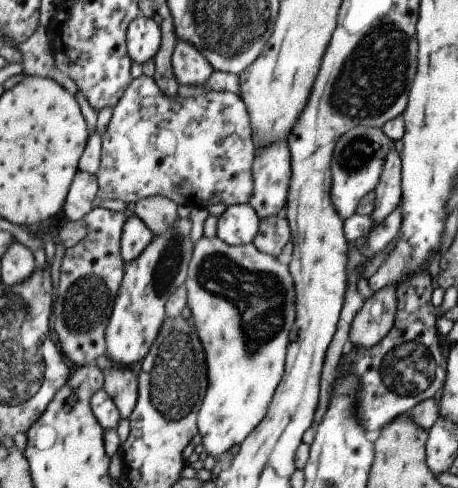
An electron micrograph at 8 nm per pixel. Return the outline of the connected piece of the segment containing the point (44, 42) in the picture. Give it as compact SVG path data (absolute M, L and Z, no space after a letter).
M38 25L34 32L23 42L19 43L18 52L22 54L22 70L24 75L36 75L56 81L73 95L77 86L67 76L64 76L53 63L50 40L45 33L45 27Z

